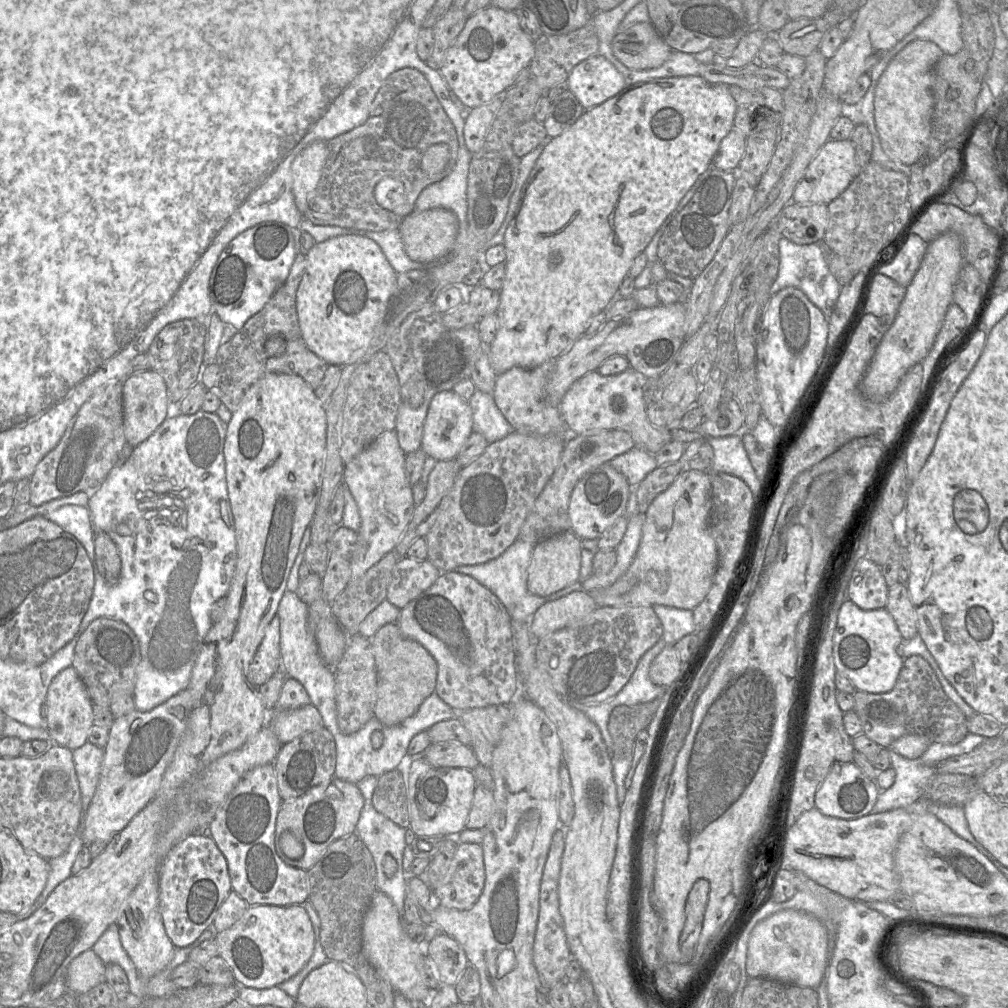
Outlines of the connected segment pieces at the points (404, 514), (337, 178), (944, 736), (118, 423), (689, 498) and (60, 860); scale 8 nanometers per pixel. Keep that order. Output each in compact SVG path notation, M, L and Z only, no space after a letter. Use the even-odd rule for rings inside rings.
M396 430L386 431L345 465L345 487L352 494L361 517L358 545L350 558L351 579L362 577L388 553L395 551L409 525L416 504L405 469L405 454Z
M416 68L399 69L392 73L378 90L365 123L327 142L325 165L316 188L308 197L307 210L303 218L315 225L339 226L371 232L399 229L401 220L415 210L415 203L421 191L445 178L456 165L457 156L456 130L429 81ZM437 143L445 143L449 146L450 159L440 174L428 175L421 169L421 159L425 151ZM386 177L398 179L405 189L405 201L394 211L388 211L379 206L374 197L376 185Z
M920 655L904 658L895 686L889 692L869 693L856 690L853 711L859 717L863 733L883 749L898 738L912 733L928 736L932 743L953 745L969 733L967 717L945 694L935 671Z
M123 381L112 382L98 390L83 404L72 419L58 444L36 465L30 477L30 500L33 506L39 506L51 500L70 496L80 491L95 490L110 471L120 462L121 455L128 446L123 421Z
M688 470L660 493L645 513L637 553L626 572L600 591L588 591L598 607L664 605L694 610L708 594L718 567L711 534L710 472Z
M79 834L75 835L68 850L61 856L49 860L50 872L47 883L33 908L43 903L58 885L67 880L71 875L71 868L79 851L87 846Z

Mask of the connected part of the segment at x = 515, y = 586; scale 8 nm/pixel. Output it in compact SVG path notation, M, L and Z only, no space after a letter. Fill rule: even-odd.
M516 540L497 558L485 563L460 566L455 571L474 578L493 592L503 603L513 620L531 622L535 612L545 603L583 589L581 581L578 581L549 596L541 597L532 594L528 589L527 581L528 567L534 546L533 543Z

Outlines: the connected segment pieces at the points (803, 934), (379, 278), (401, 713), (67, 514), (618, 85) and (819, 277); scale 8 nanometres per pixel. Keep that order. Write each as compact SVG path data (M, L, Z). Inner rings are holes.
M796 909L776 911L757 923L751 933L746 962L746 972L750 978L771 978L817 988L829 965L829 933L823 923L810 913Z
M344 234L315 243L306 253L306 267L296 293L296 309L302 336L308 348L328 365L345 366L365 360L375 327L396 288L397 273L372 239Z
M396 622L386 624L373 636L372 650L378 673L375 716L382 724L394 726L413 716L425 699L436 691L438 665L423 645L402 634Z
M65 505L44 517L75 536L95 565L95 529L86 506Z
M599 53L577 64L567 81L585 109L602 104L627 86L623 75Z
M781 238L778 276L770 288L770 293L774 295L787 287L800 289L823 312L829 322L842 286L828 268L824 246L820 244L796 245L786 238Z

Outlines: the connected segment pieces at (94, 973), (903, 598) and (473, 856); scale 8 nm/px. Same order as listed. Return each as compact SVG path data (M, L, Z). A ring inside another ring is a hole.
M87 950L69 964L65 979L68 992L85 994L105 981L106 965L93 950Z
M898 582L888 588L886 610L892 615L903 640L918 634L917 614L905 583Z
M460 843L453 859L441 879L435 884L434 895L441 906L467 910L480 897L485 884L485 867L481 844Z

